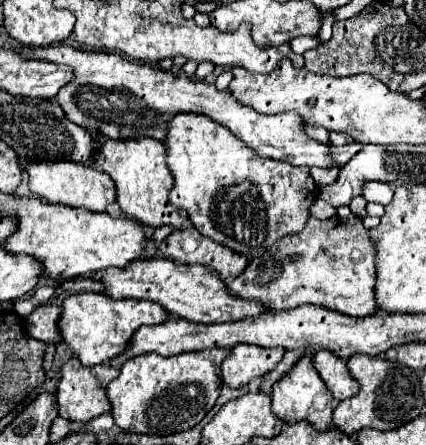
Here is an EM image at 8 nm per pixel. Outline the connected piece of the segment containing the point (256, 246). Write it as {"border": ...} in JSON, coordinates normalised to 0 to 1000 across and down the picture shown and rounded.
{"border":[[[418,256],[394,283],[390,310],[394,378],[408,396],[399,454],[432,467],[465,521],[484,535],[535,553],[540,562],[577,575],[582,584],[615,575],[662,530],[704,526],[728,490],[728,463],[742,449],[746,418],[737,413],[723,378],[695,378],[676,364],[615,355],[577,333],[535,288],[498,274],[474,256]]]}

